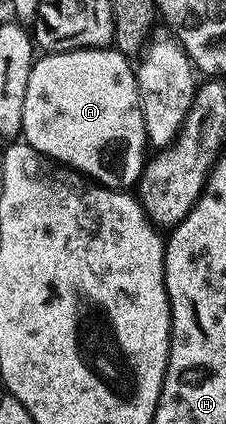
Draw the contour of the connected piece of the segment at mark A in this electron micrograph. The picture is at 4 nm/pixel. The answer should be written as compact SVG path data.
M113 47L74 49L72 53L38 56L27 79L27 95L23 99L21 133L24 140L37 152L62 166L72 167L78 174L102 186L118 191L136 186L147 164L147 138L137 75L129 61L126 54Z

